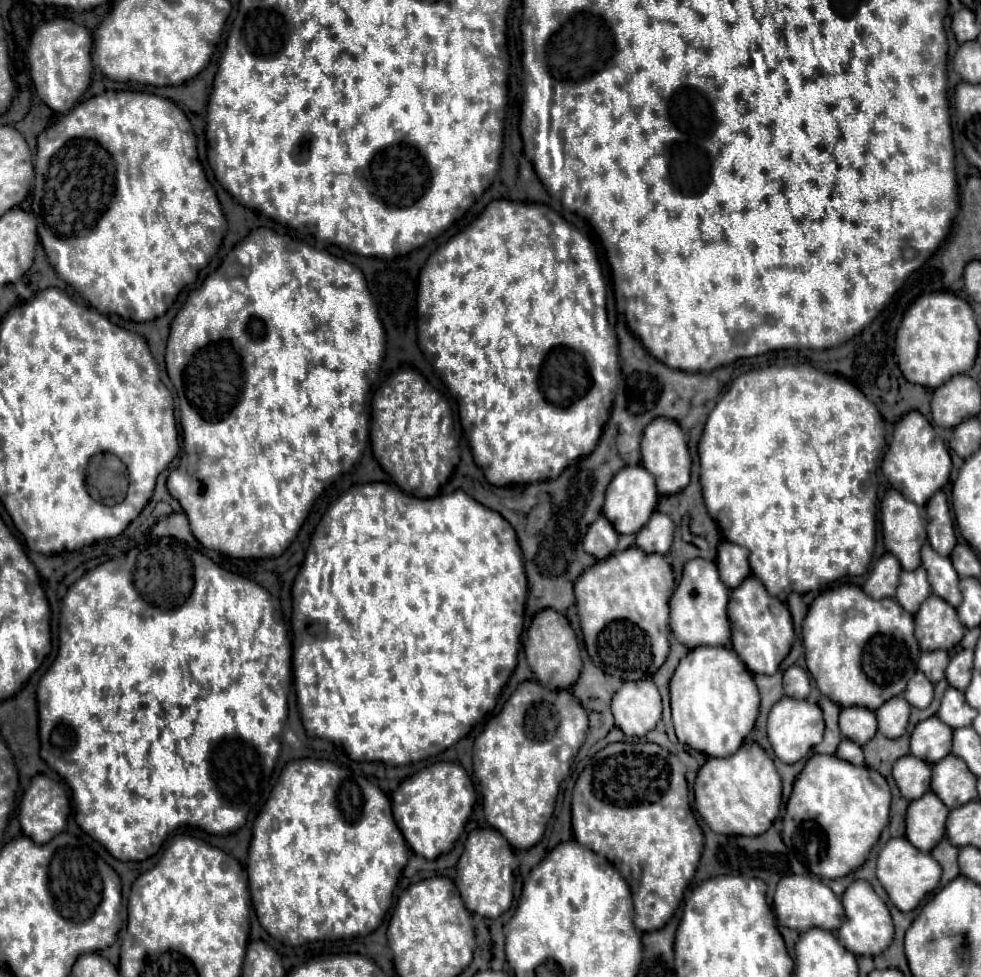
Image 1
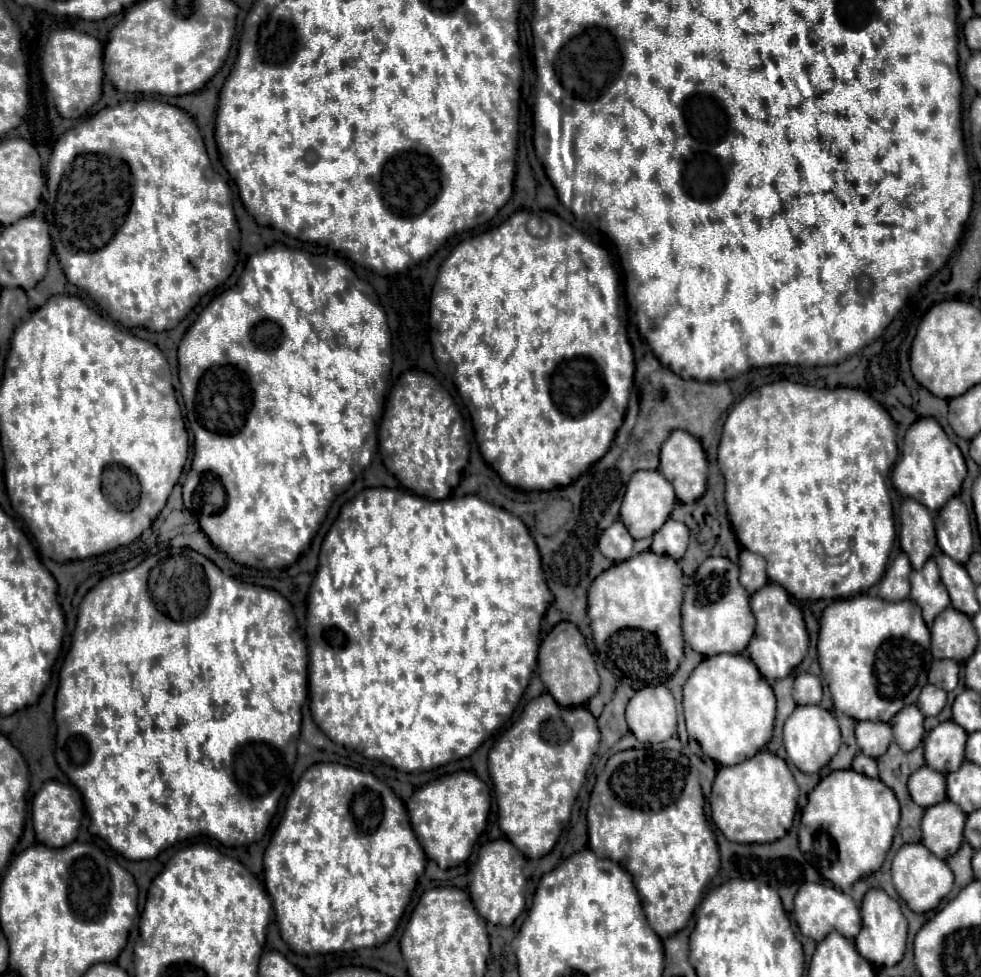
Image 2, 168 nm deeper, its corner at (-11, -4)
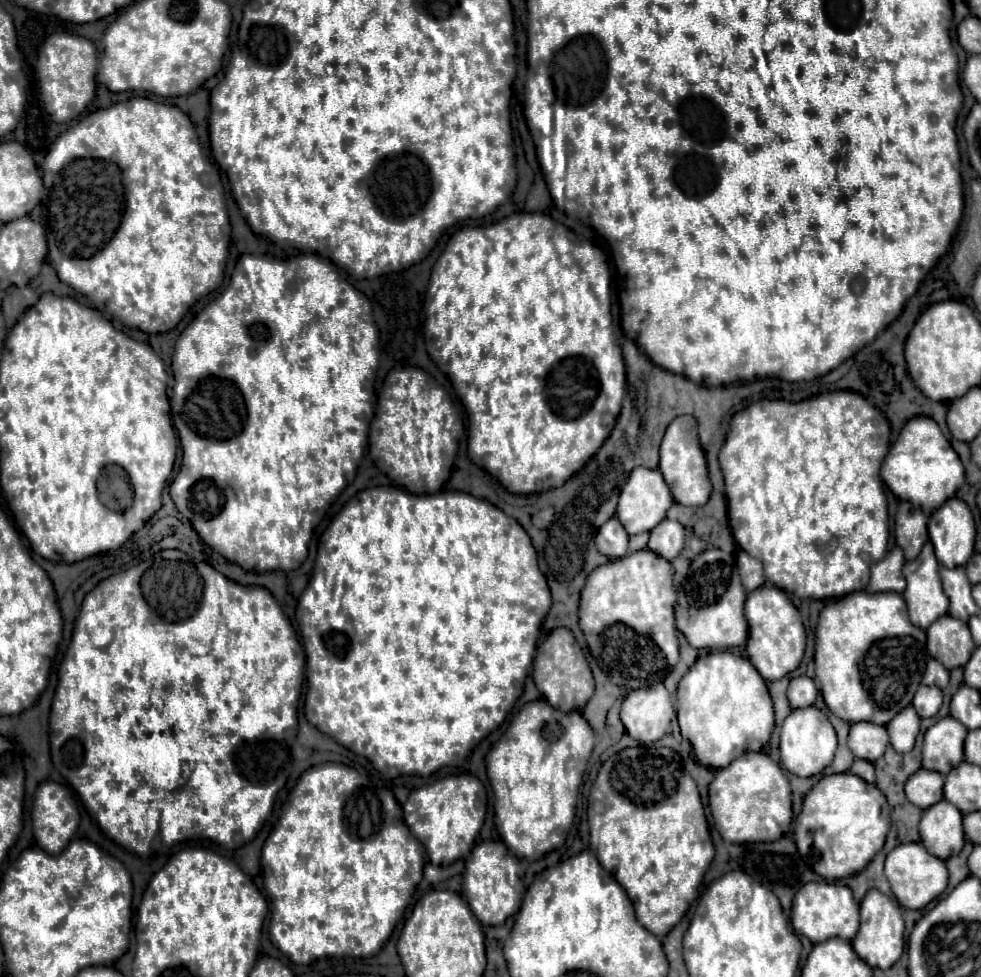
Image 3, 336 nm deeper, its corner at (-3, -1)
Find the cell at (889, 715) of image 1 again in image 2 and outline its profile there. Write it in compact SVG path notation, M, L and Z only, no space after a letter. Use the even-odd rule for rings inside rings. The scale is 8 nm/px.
M908 705L890 721L894 741L902 751L912 751L924 737L924 715L916 705Z

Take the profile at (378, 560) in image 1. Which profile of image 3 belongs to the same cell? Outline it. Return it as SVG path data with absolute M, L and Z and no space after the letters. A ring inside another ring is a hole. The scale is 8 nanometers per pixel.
M376 486L376 488L368 488L368 490L362 490L356 494L356 498L352 502L346 504L343 507L342 512L339 512L331 521L328 530L324 532L324 536L320 538L318 542L318 558L316 558L316 566L314 566L314 574L312 574L312 580L306 588L306 592L302 594L300 602L298 602L298 612L296 612L296 618L298 618L298 624L300 624L300 632L302 632L302 642L304 642L304 648L306 648L306 678L308 678L308 694L306 694L306 706L304 706L304 712L306 712L306 718L312 726L316 726L320 732L332 736L338 744L350 748L354 754L358 754L361 758L368 758L372 767L382 775L385 781L392 781L398 778L398 776L406 776L406 774L416 774L416 776L430 776L434 774L436 770L444 768L444 766L460 766L466 756L492 732L496 730L506 714L510 712L510 708L514 706L514 702L520 698L522 690L524 690L524 680L526 680L526 674L528 674L528 664L532 664L534 660L534 652L536 652L536 642L538 642L538 634L540 634L540 626L550 610L550 604L552 604L552 596L550 596L550 588L548 588L548 582L544 578L544 574L540 572L538 568L538 556L536 556L536 550L530 542L530 536L526 534L526 530L510 516L506 516L502 510L498 510L494 504L486 502L486 500L480 500L480 498L474 498L466 492L459 491L441 491L435 494L428 495L416 495L398 488L398 486ZM340 586L344 586L344 590L350 590L350 596L352 596L352 608L346 608L340 606L336 602L336 596L340 592Z

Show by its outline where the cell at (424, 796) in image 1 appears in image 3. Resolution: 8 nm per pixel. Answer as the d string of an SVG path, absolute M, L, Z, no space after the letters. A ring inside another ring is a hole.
M450 776L414 790L404 804L404 820L410 832L424 844L430 862L448 866L472 850L486 816L486 802L486 788L476 776Z

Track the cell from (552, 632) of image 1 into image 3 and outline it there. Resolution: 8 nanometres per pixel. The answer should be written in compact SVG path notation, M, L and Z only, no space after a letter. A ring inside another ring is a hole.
M568 628L552 630L548 634L548 638L538 646L538 652L534 658L532 678L534 678L536 688L542 692L542 696L554 708L560 708L562 712L582 710L594 694L594 678L592 678L590 666L586 662L582 648L578 646L574 634Z

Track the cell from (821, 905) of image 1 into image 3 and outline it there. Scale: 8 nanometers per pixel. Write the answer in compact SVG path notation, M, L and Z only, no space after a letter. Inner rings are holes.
M808 882L804 884L792 904L792 926L796 934L806 936L812 944L830 940L830 938L844 938L852 940L860 926L860 906L854 902L852 890L844 884L826 884L826 882Z

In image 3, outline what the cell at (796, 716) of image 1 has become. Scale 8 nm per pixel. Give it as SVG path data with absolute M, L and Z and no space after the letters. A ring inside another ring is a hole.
M808 706L790 712L780 732L780 760L788 772L800 778L820 774L832 762L834 752L836 752L836 732L822 710L818 710L816 706Z

